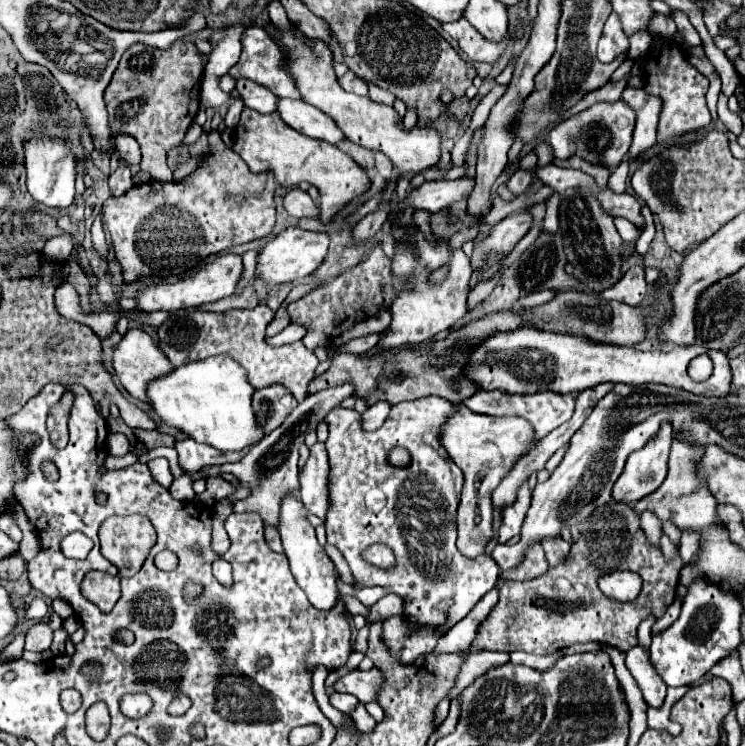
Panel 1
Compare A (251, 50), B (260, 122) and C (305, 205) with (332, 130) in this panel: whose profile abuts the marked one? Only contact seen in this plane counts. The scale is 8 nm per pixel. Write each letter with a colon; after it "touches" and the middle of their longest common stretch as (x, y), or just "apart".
A: touches (290, 98)
B: touches (302, 132)
C: apart

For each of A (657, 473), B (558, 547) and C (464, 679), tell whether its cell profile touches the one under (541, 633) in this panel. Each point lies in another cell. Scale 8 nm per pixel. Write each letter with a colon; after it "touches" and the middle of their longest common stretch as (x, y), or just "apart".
A: touches (623, 502)
B: touches (564, 560)
C: touches (491, 651)

